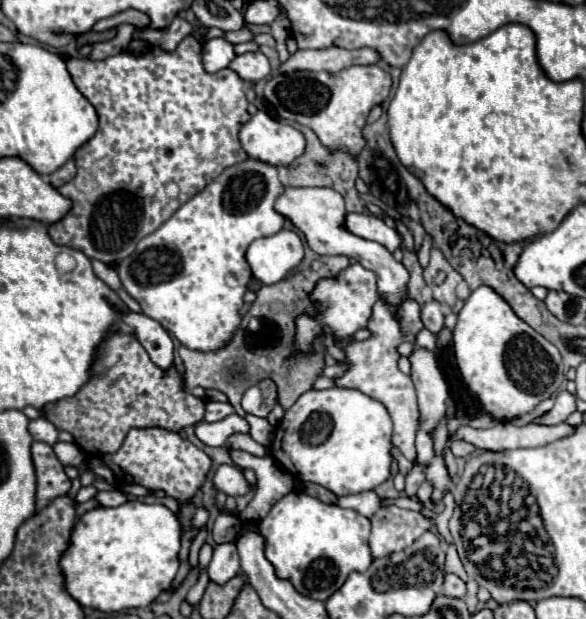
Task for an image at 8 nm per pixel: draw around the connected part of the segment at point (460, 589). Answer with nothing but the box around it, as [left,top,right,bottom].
[443,573,467,599]

